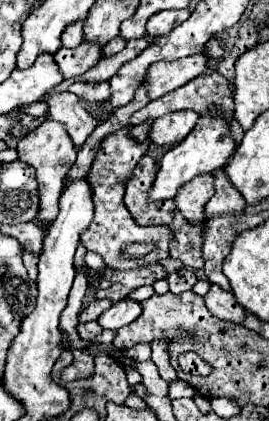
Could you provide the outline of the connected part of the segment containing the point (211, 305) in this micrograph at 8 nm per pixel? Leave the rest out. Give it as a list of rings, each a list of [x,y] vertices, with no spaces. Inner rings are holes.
[[[211,285],[209,293],[203,297],[207,303],[207,309],[221,321],[229,321],[229,323],[237,323],[241,325],[247,311],[235,301],[231,291],[223,291],[217,285]]]

